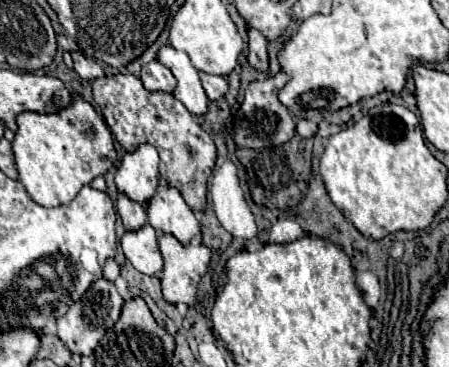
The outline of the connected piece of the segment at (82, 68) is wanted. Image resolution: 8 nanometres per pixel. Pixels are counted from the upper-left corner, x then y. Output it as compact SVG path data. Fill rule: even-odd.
M71 52L71 56L73 56L73 62L75 62L75 72L81 78L93 80L93 78L101 78L103 76L103 68L95 60L83 56L81 52Z

